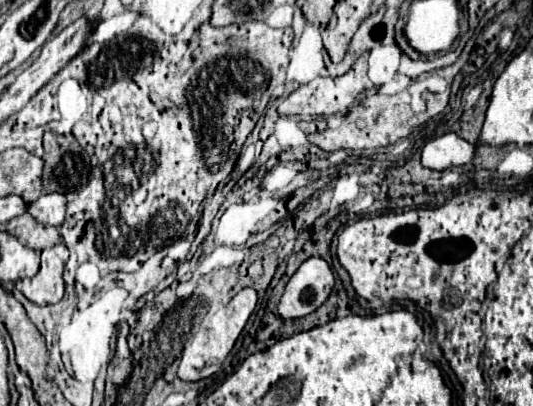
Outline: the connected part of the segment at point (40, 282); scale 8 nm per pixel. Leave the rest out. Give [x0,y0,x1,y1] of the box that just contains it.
[21,244,69,306]

